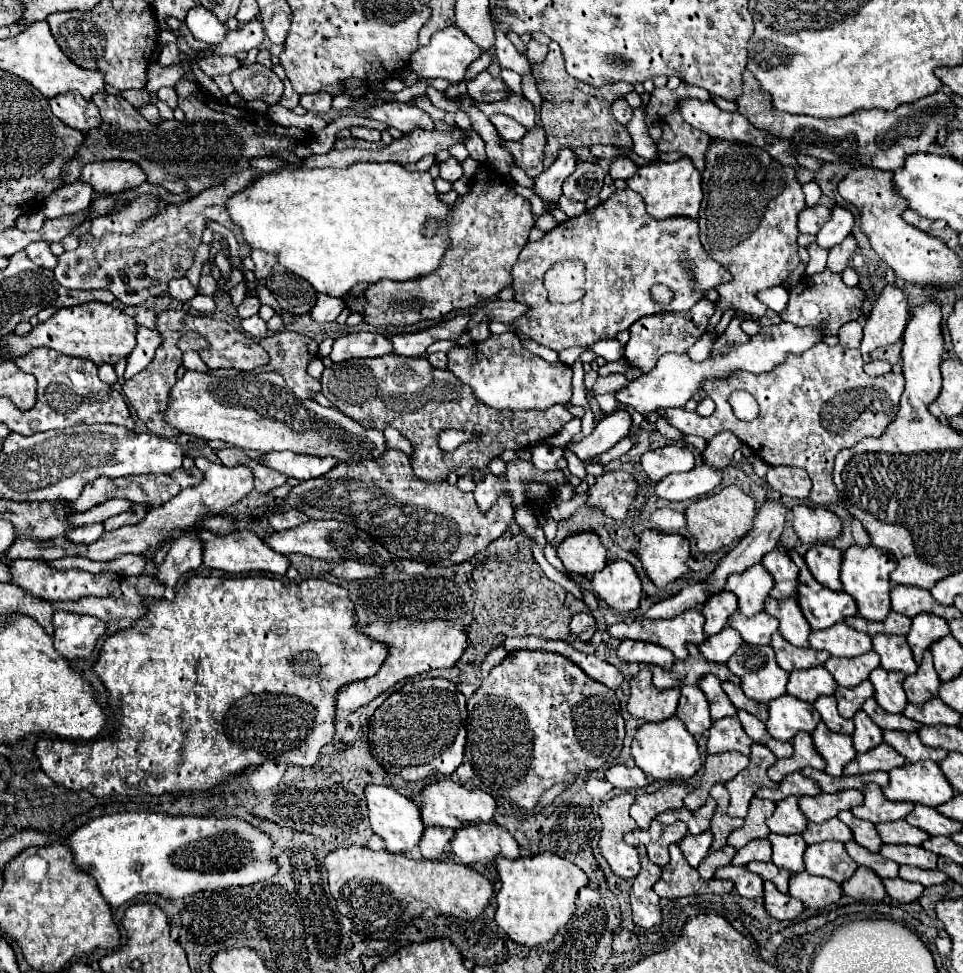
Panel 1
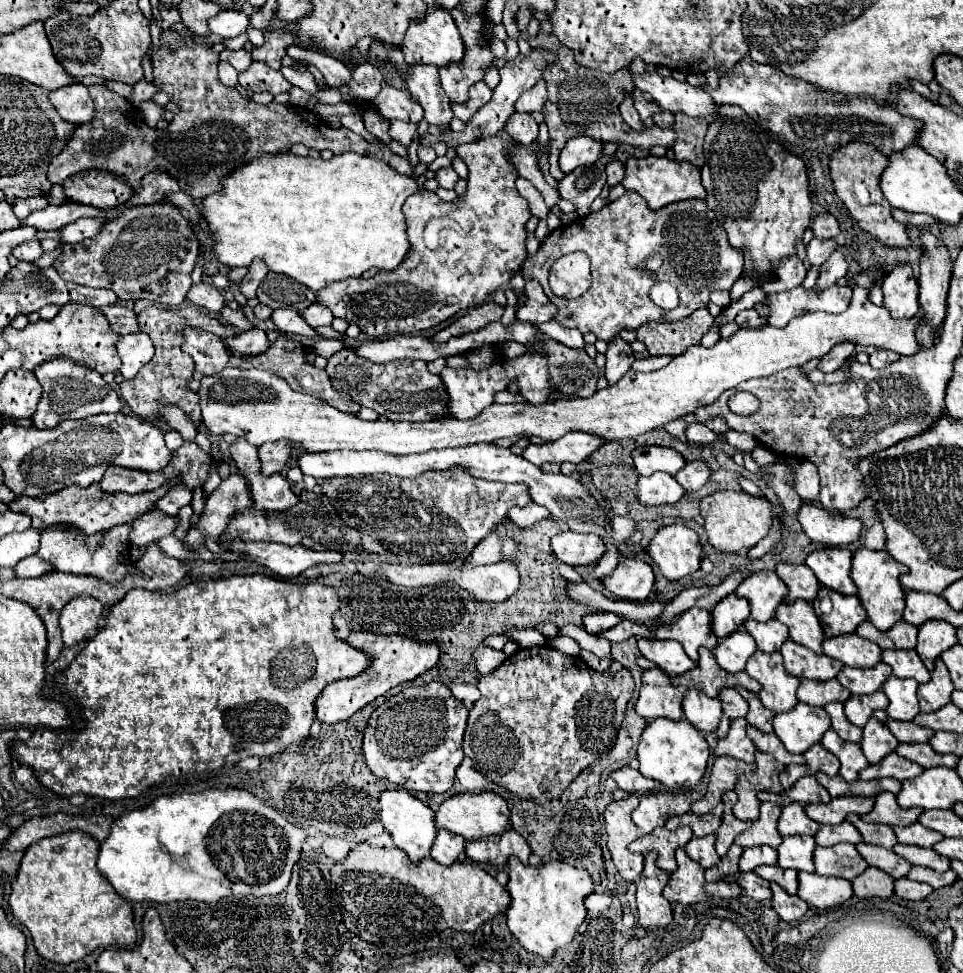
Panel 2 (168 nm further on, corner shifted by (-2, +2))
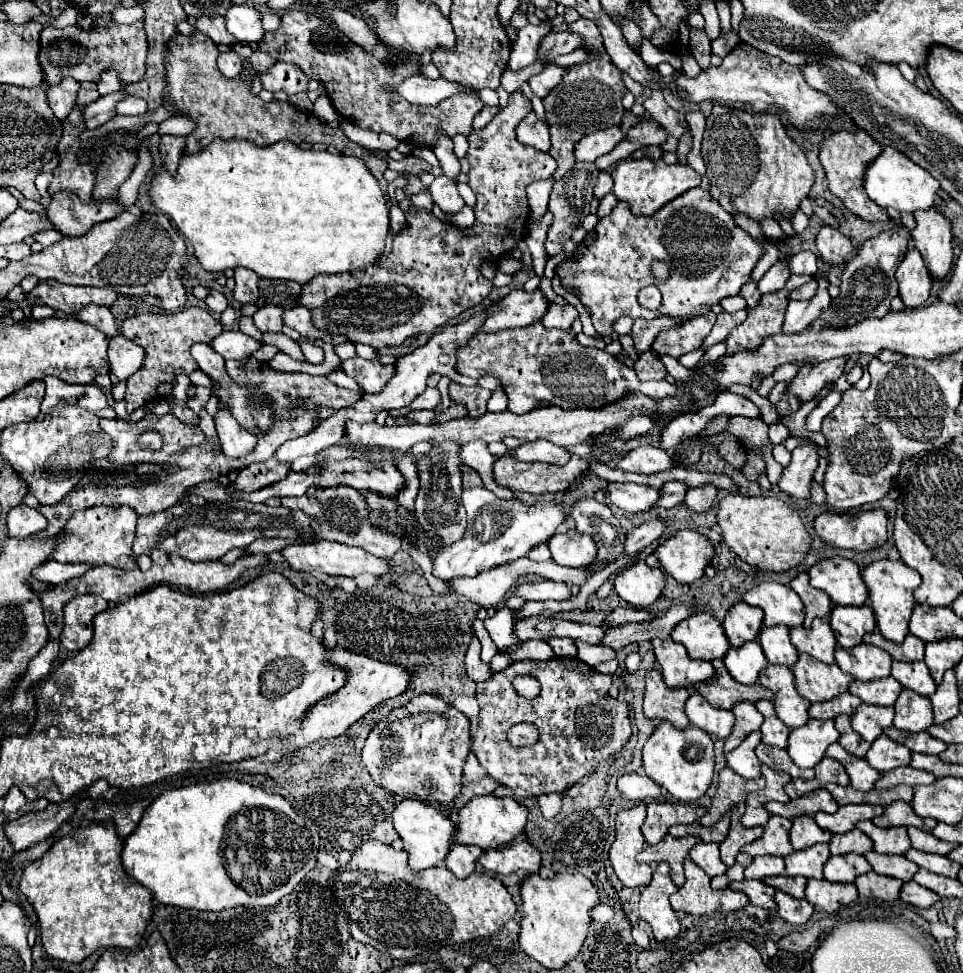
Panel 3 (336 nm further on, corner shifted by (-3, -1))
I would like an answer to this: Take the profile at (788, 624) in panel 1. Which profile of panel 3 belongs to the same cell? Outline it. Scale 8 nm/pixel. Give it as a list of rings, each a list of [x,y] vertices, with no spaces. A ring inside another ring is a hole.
[[[814,619],[810,629],[804,629],[804,627],[794,629],[792,627],[790,639],[798,651],[808,653],[810,657],[814,657],[822,663],[834,663],[836,637],[826,619]]]

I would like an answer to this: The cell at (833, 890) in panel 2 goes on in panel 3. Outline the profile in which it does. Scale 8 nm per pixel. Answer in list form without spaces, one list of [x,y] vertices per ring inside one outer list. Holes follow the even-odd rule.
[[[826,879],[808,881],[806,885],[806,899],[828,913],[834,913],[842,905],[852,903],[858,897],[854,883],[830,883]]]

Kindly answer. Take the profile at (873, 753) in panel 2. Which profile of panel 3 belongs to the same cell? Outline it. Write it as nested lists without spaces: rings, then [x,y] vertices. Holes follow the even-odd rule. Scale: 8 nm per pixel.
[[[880,735],[868,749],[866,761],[880,773],[892,771],[896,767],[910,763],[910,751],[900,743],[894,743],[890,737]]]

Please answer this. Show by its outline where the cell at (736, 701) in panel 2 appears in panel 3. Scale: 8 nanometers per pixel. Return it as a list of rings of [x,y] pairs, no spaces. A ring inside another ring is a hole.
[[[750,701],[736,703],[736,705],[732,707],[732,711],[734,711],[734,715],[736,715],[736,723],[734,723],[734,727],[732,727],[732,733],[730,733],[728,739],[726,739],[726,745],[724,745],[726,751],[732,751],[734,747],[738,747],[738,745],[742,743],[742,739],[744,739],[748,733],[760,729],[762,719],[764,719],[764,717],[758,713],[758,709],[754,707],[754,703],[750,703]]]

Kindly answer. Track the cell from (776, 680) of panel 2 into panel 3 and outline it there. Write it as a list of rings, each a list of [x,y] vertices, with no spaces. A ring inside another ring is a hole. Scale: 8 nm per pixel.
[[[768,665],[758,675],[758,683],[774,693],[774,711],[788,727],[802,727],[808,721],[810,703],[798,695],[790,667]]]

